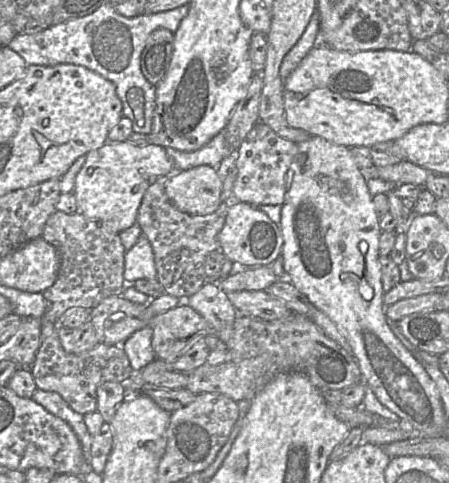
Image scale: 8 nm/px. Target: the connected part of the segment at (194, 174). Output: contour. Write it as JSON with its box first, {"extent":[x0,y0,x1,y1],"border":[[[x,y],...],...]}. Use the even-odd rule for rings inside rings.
{"extent":[165,165,222,215],"border":[[[200,165],[169,178],[165,193],[179,211],[207,215],[215,212],[221,204],[222,183],[217,168]]]}

